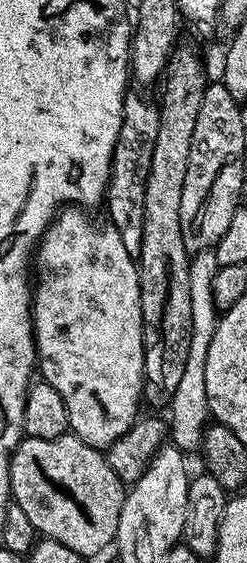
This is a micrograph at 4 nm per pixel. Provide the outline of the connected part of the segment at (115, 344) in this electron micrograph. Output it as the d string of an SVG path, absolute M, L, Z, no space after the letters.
M68 205L55 216L47 226L47 231L39 240L33 256L33 294L31 297L31 322L35 324L35 353L37 356L37 371L42 382L53 385L57 393L61 393L61 401L65 401L65 413L69 413L67 422L70 434L80 439L85 445L106 449L124 435L140 418L139 403L143 399L143 318L141 317L141 285L139 284L139 269L136 256L125 249L121 241L121 233L110 221L98 223L90 219L84 208Z

